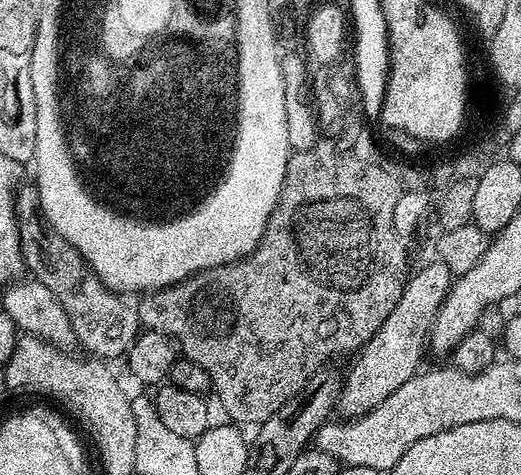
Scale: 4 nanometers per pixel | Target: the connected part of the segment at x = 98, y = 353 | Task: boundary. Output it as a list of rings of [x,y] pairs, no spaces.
[[[21,183],[16,189],[16,225],[25,269],[32,271],[34,280],[46,286],[62,304],[75,343],[80,343],[89,357],[105,362],[112,362],[115,356],[123,357],[142,331],[137,305],[127,304],[121,293],[113,292],[102,283],[80,251],[70,246],[62,234],[48,227],[40,211],[40,195],[35,183]]]

